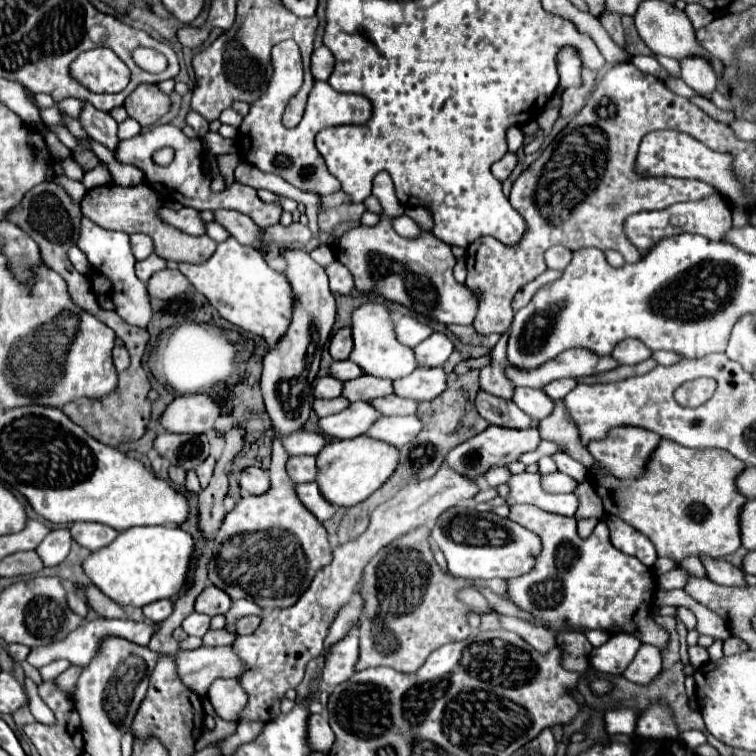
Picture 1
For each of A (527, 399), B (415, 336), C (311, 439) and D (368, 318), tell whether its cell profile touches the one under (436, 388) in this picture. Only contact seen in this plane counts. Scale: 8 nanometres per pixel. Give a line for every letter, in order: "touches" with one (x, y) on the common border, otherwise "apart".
A: apart
B: apart
C: apart
D: touches (406, 375)

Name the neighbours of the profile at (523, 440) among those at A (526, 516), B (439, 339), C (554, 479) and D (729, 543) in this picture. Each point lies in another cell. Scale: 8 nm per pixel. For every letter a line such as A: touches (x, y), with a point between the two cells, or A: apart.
A: apart
B: apart
C: apart
D: touches (538, 430)

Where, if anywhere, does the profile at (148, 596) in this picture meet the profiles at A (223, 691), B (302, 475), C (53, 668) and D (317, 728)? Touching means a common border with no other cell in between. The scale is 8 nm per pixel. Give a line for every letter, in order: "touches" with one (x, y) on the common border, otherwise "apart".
A: apart
B: apart
C: apart
D: apart

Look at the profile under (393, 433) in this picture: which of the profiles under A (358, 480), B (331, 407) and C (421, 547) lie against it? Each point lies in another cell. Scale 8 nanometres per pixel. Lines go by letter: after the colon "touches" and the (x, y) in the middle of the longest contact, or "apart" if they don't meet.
A: touches (382, 440)
B: apart
C: apart

